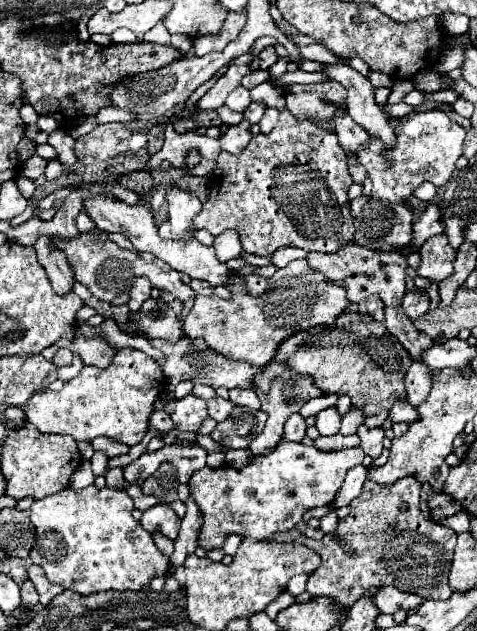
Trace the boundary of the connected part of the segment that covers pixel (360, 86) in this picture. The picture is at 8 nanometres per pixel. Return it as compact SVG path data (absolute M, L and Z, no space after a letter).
M344 63L326 65L324 73L348 89L348 115L362 125L370 137L380 139L386 151L394 149L394 131L390 129L382 109L374 103L374 87L370 81Z

